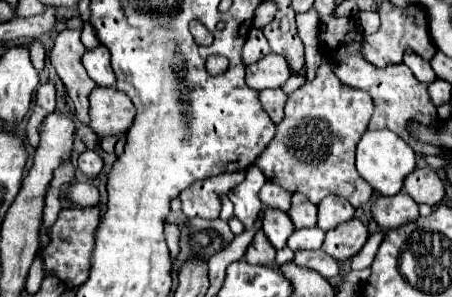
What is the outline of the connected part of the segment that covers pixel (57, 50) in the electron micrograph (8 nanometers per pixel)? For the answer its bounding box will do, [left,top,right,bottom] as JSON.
[49,29,95,123]

